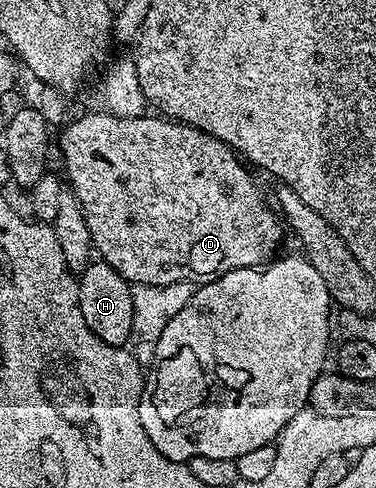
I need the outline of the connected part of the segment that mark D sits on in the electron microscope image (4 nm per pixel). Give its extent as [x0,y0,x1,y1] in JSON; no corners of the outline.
[61,111,283,287]

